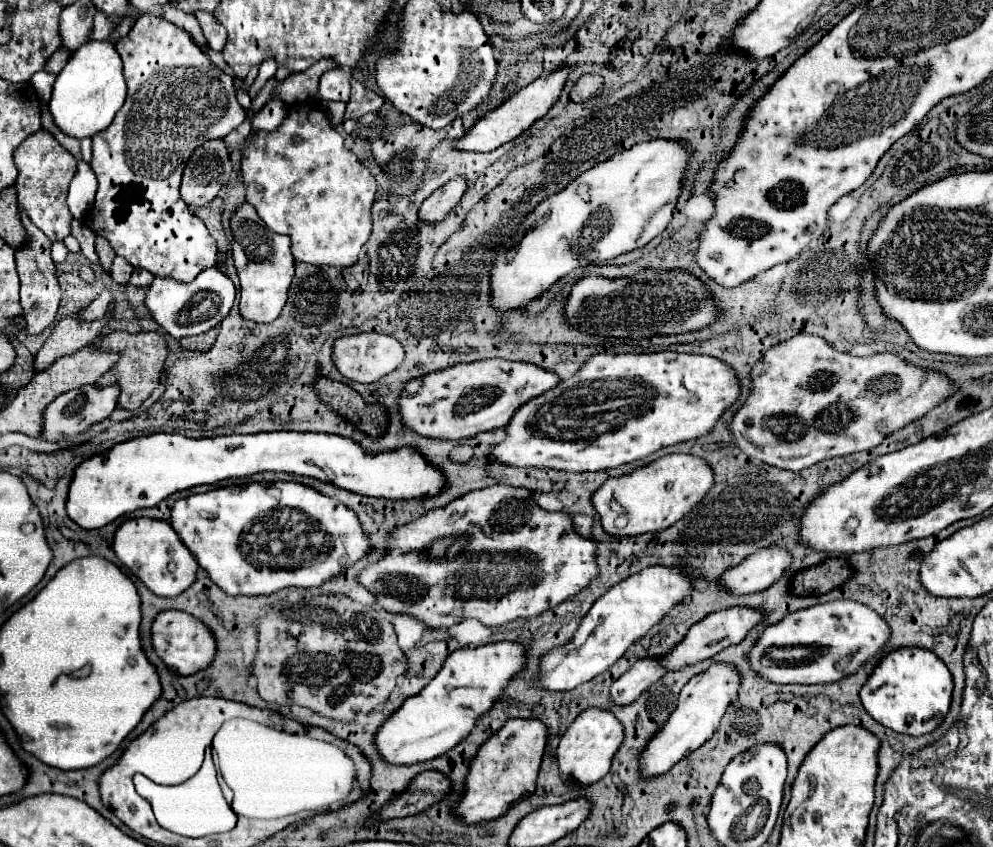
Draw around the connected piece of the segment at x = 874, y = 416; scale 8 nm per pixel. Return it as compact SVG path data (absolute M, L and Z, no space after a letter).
M796 334L768 348L762 360L752 366L750 380L752 392L730 422L734 444L746 456L790 472L800 472L826 458L870 450L894 430L900 430L902 426L922 418L956 390L942 374L926 372L900 360L894 354L874 354L860 358L838 352L822 338L812 334Z

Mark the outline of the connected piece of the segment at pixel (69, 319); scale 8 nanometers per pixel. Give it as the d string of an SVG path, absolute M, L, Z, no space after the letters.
M114 302L108 306L106 314L94 322L86 322L78 314L64 316L54 326L54 332L48 336L48 340L36 354L36 362L34 362L36 370L46 370L56 358L74 354L76 350L88 346L94 338L100 336L104 326L112 320L112 310L114 310Z

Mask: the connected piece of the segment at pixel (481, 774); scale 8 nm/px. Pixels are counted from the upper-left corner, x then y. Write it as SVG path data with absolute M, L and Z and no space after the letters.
M506 720L502 730L492 734L470 762L470 770L464 778L464 792L460 800L450 808L464 824L482 824L496 820L506 810L532 796L536 790L536 778L546 748L546 726L536 720Z

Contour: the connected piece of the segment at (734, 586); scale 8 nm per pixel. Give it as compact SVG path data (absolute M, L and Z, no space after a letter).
M758 548L744 562L720 576L720 586L730 594L754 594L770 588L790 566L792 558L782 548Z

